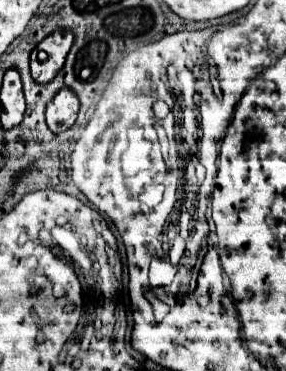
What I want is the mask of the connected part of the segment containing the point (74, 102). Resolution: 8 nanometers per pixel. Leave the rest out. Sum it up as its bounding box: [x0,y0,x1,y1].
[47,87,79,133]

